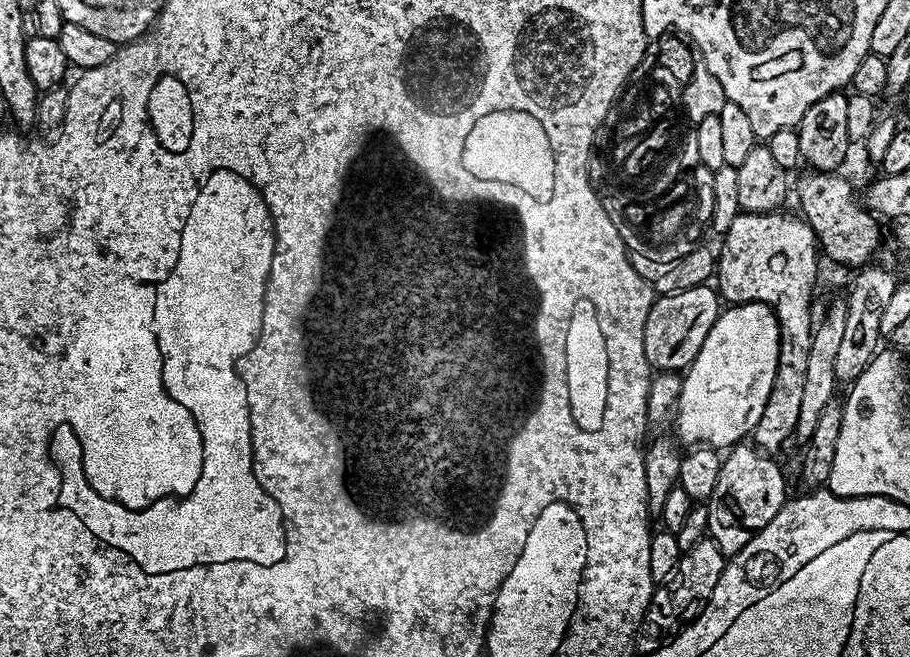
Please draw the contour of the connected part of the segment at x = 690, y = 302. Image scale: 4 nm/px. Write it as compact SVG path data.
M711 283L678 294L656 296L644 327L644 353L649 366L657 373L683 373L694 362L698 350L702 350L702 342L706 342L706 334L710 334L721 311L721 297Z

